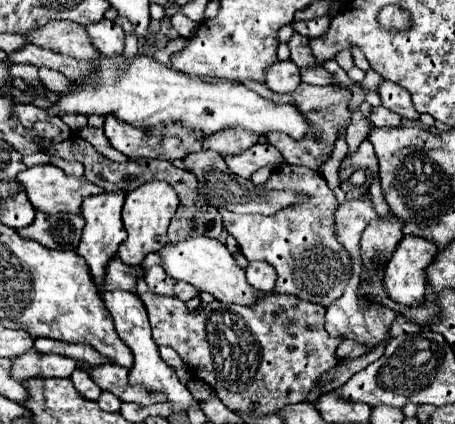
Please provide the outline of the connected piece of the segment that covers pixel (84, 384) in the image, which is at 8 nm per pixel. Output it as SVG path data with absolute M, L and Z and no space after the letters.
M75 370L71 374L71 382L75 386L75 390L85 398L85 400L97 400L101 394L101 388L89 378L89 374L85 370Z

